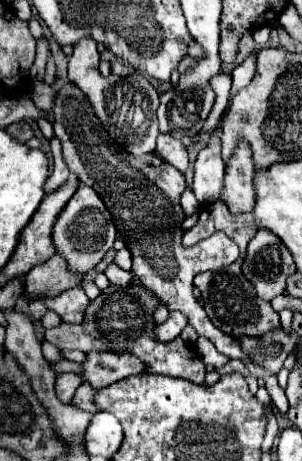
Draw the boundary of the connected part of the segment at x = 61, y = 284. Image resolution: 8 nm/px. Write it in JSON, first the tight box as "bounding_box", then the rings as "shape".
{"bounding_box":[25,254,83,298],"shape":[[[55,254],[49,258],[49,262],[43,262],[35,266],[27,278],[25,278],[25,292],[29,298],[35,296],[57,296],[59,292],[79,286],[83,282],[83,274],[77,274],[67,268],[67,262],[61,254]]]}

